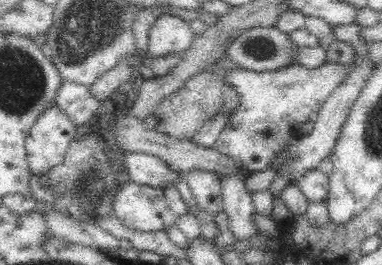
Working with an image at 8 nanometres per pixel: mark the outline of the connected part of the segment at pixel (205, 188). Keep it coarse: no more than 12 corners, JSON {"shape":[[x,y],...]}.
{"shape":[[186,173],[197,206],[210,214],[223,210],[216,173]]}

